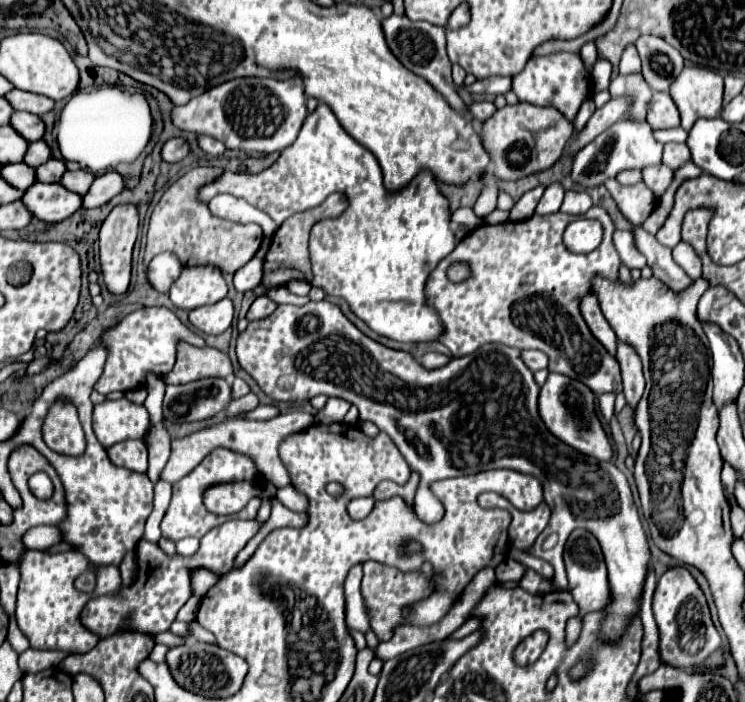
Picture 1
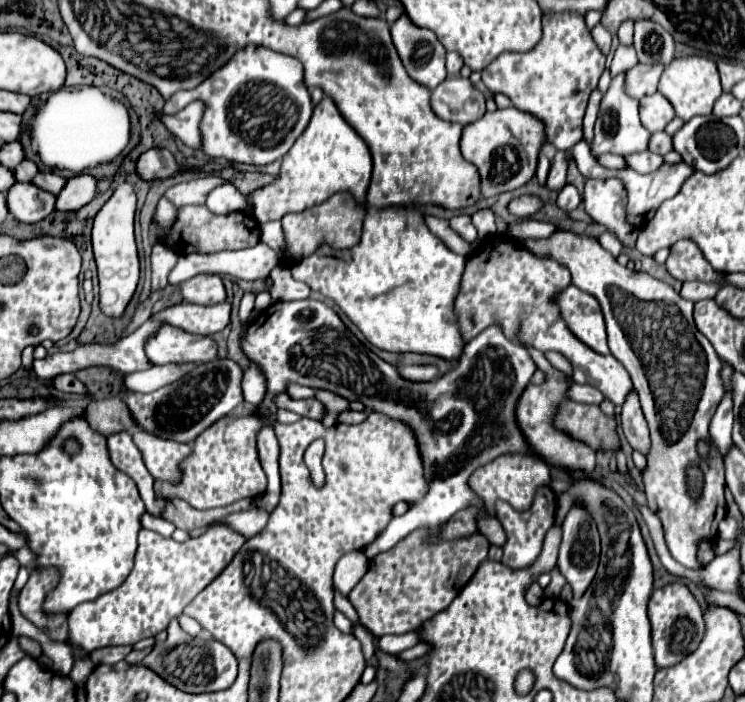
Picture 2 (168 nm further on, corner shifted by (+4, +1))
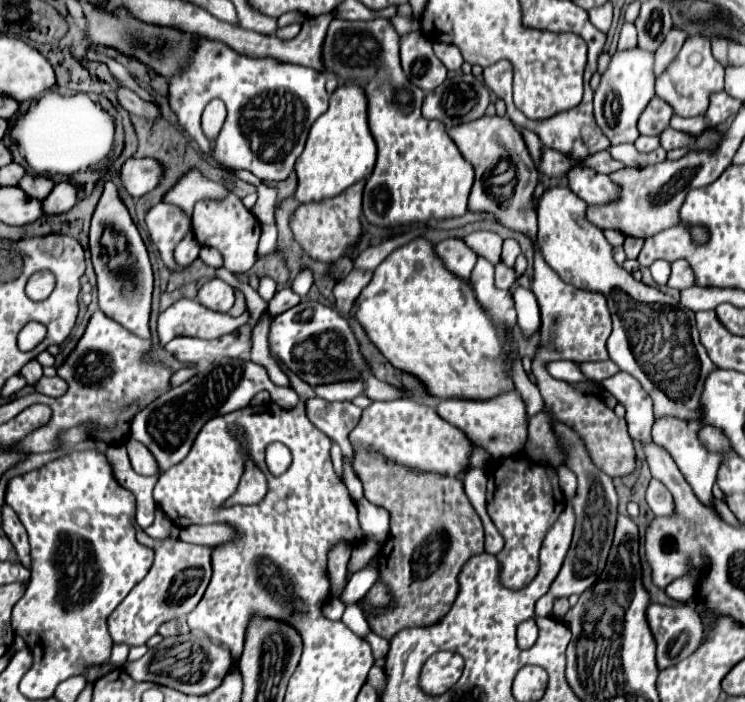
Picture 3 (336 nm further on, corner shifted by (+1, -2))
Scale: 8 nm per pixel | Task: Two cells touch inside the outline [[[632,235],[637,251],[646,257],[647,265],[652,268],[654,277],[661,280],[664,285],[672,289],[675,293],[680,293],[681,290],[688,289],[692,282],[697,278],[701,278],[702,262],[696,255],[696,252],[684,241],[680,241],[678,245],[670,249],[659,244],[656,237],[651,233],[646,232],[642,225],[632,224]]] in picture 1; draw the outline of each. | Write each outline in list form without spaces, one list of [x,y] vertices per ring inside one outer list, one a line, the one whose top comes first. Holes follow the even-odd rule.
[[[632,224],[632,235],[637,251],[646,257],[647,265],[652,268],[654,277],[675,293],[688,289],[692,280],[684,269],[673,262],[671,249],[659,244],[656,237],[646,232],[642,225]]]
[[[680,241],[678,245],[671,249],[671,253],[673,262],[676,262],[676,265],[684,269],[685,274],[688,274],[692,281],[701,278],[702,262],[692,246]]]

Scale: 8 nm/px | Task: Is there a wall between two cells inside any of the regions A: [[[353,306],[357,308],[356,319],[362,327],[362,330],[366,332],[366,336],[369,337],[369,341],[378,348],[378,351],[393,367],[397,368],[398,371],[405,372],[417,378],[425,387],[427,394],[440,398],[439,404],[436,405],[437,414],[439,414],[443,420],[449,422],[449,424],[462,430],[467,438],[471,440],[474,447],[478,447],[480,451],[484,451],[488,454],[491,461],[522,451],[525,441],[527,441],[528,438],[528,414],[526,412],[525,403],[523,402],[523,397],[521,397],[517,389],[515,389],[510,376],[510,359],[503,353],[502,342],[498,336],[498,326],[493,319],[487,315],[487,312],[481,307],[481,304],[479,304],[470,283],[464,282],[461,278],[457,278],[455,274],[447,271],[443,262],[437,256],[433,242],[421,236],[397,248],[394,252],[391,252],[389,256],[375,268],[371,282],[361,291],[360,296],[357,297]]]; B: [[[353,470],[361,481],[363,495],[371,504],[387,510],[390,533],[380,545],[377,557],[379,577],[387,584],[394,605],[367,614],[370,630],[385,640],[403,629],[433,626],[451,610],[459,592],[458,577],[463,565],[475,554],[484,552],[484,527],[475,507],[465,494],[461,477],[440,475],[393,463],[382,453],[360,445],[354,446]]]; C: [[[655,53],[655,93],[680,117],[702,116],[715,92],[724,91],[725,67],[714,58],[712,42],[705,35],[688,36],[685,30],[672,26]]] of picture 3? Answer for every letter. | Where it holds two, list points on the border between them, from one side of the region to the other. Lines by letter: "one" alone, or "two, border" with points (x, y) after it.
A: two, border (514, 389), (482, 400), (457, 397), (440, 399)
B: one
C: two, border (688, 36), (676, 55), (656, 77)

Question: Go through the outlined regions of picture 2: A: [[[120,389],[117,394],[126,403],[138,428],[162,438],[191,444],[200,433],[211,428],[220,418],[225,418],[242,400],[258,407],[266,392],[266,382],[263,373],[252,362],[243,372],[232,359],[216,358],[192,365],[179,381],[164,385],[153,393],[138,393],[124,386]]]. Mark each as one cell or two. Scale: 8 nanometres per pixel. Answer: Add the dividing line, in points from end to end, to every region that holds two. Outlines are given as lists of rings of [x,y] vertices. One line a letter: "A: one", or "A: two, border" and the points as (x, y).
A: two, border (243, 372), (240, 381), (243, 399)

